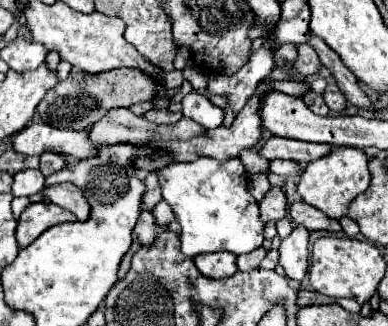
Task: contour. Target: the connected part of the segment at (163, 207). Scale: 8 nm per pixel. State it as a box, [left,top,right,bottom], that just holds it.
[152,200,175,226]

